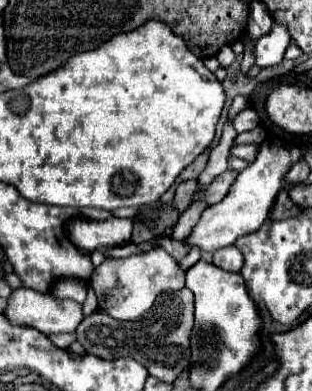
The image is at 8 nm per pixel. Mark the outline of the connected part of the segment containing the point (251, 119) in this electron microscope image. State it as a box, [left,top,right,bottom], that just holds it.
[232,107,260,133]

